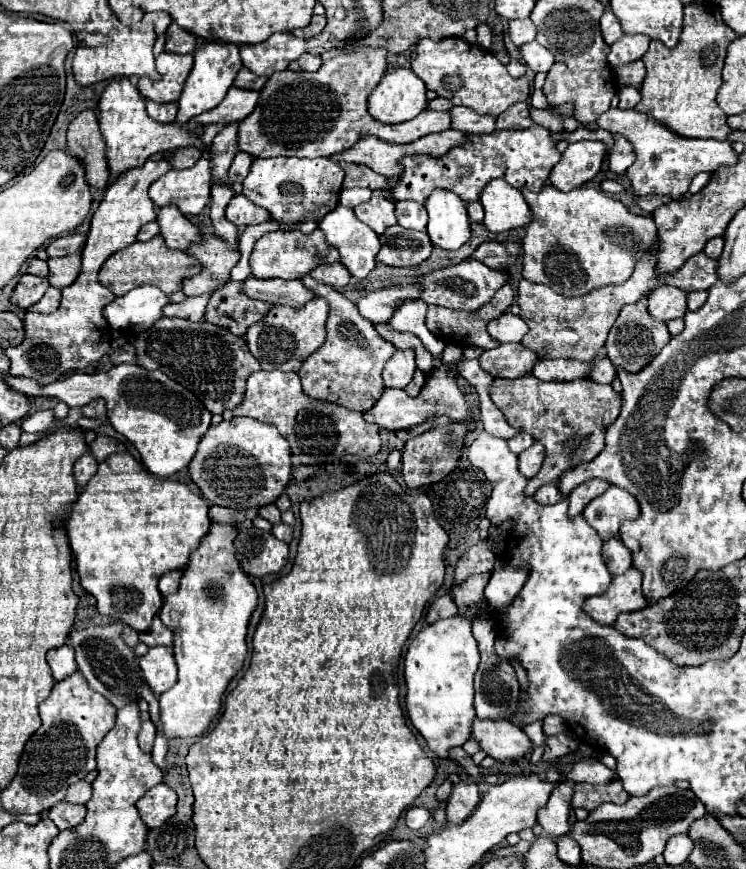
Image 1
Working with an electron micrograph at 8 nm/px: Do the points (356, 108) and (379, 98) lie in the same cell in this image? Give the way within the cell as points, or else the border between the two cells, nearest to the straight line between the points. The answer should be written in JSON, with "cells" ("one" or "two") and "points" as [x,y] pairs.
{"cells":"two","points":[[390,66],[380,82],[369,93],[367,99],[368,112],[372,115],[372,118],[384,124],[401,124],[413,119]]}

